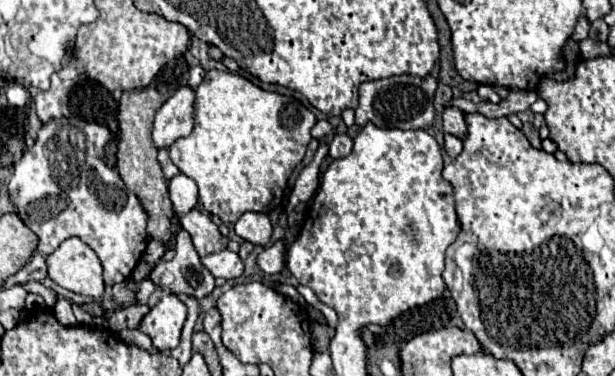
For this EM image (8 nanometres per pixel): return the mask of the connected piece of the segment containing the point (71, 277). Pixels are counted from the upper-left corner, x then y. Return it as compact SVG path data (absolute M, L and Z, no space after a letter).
M77 237L63 241L55 253L47 255L47 265L49 277L73 293L97 299L105 291L99 257Z

